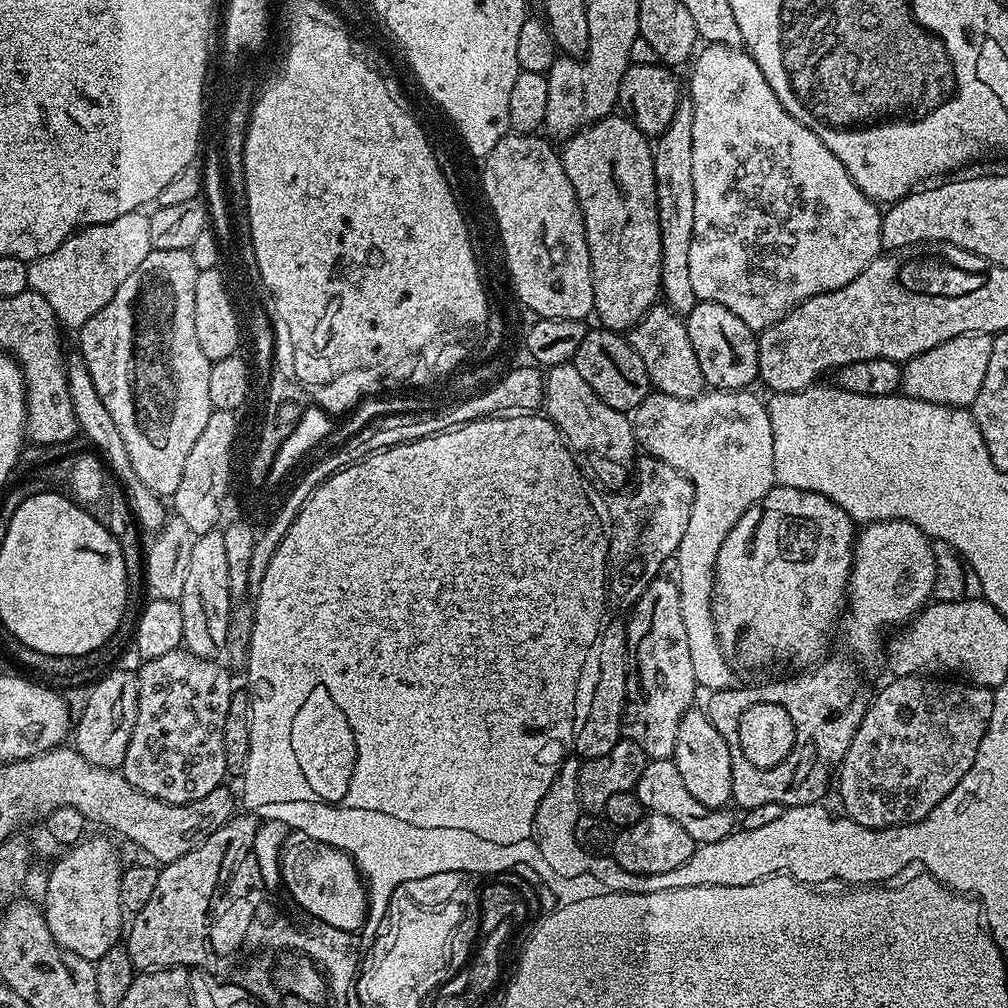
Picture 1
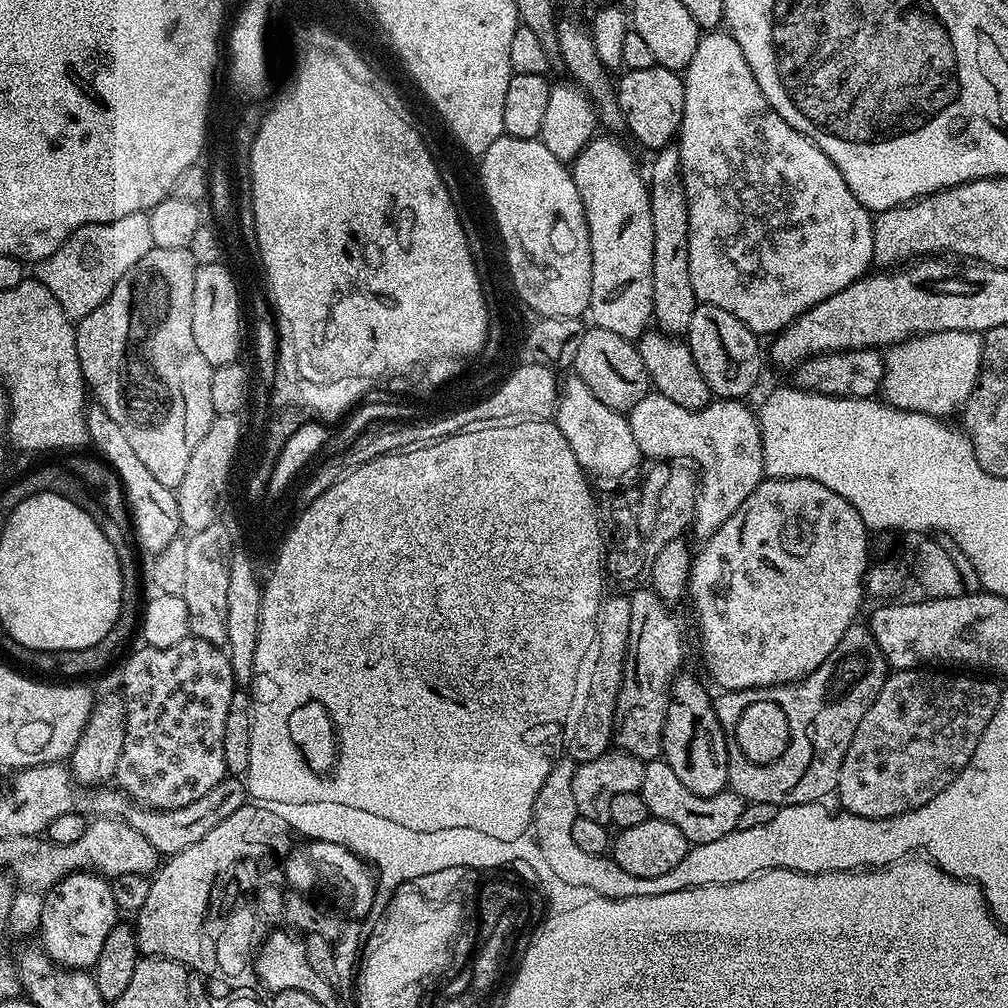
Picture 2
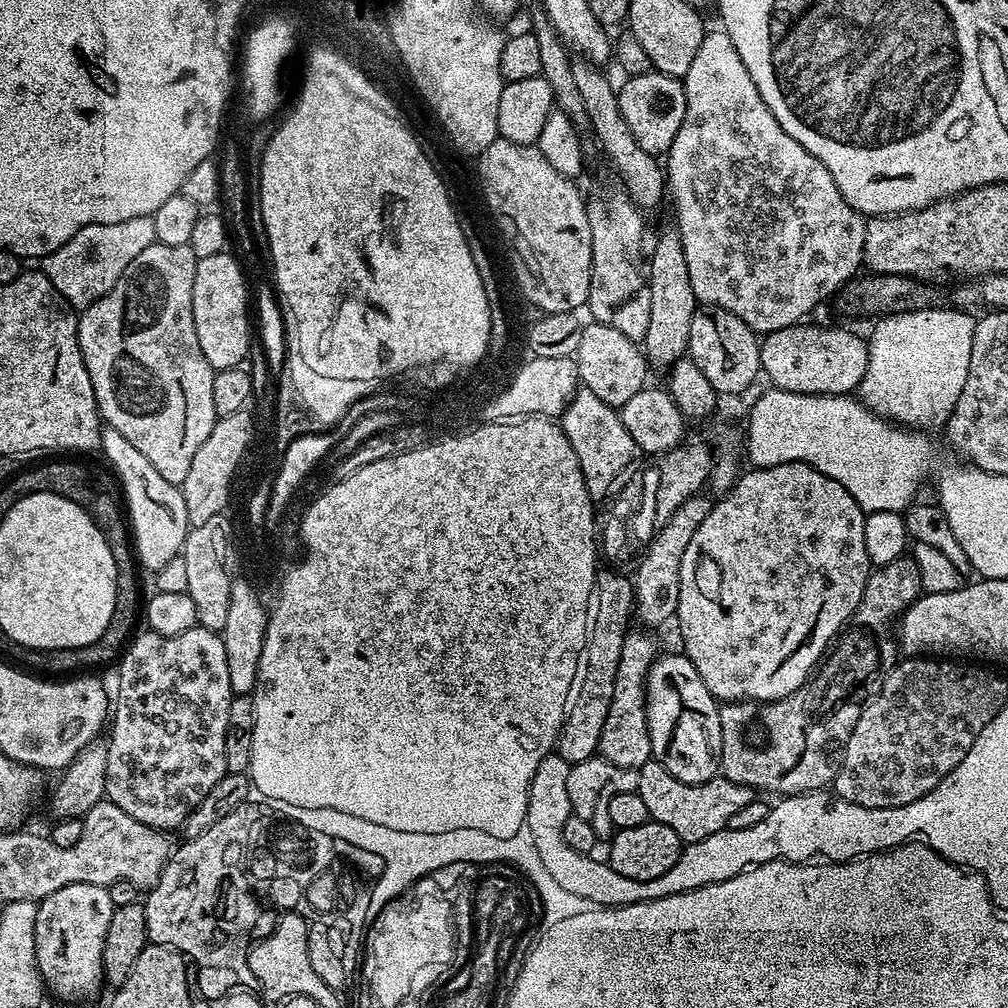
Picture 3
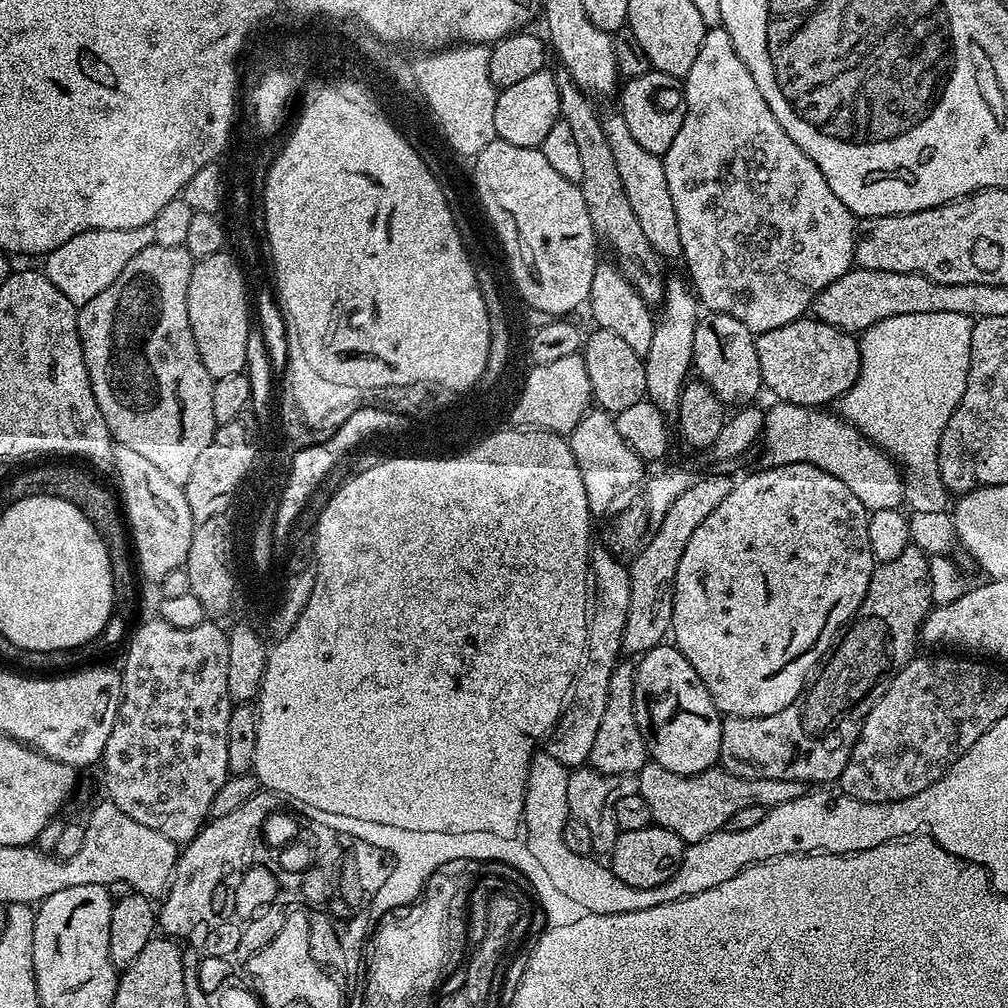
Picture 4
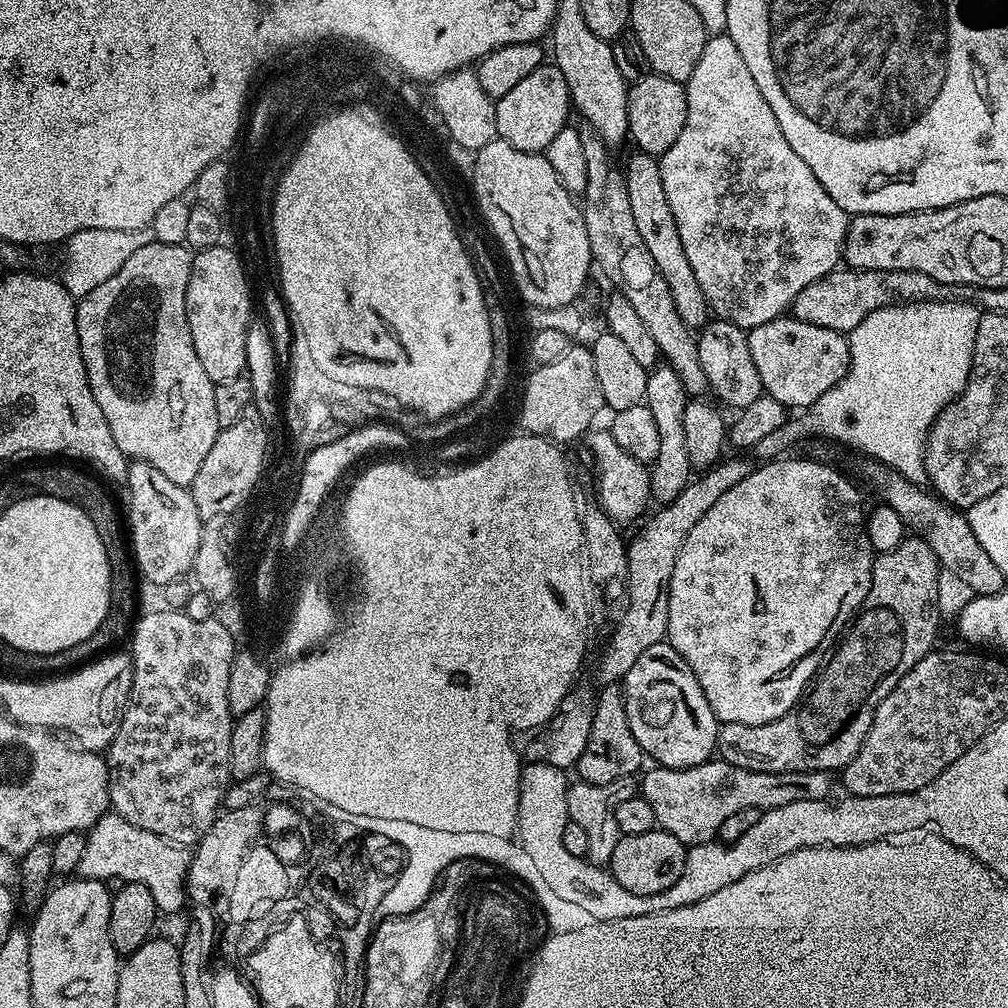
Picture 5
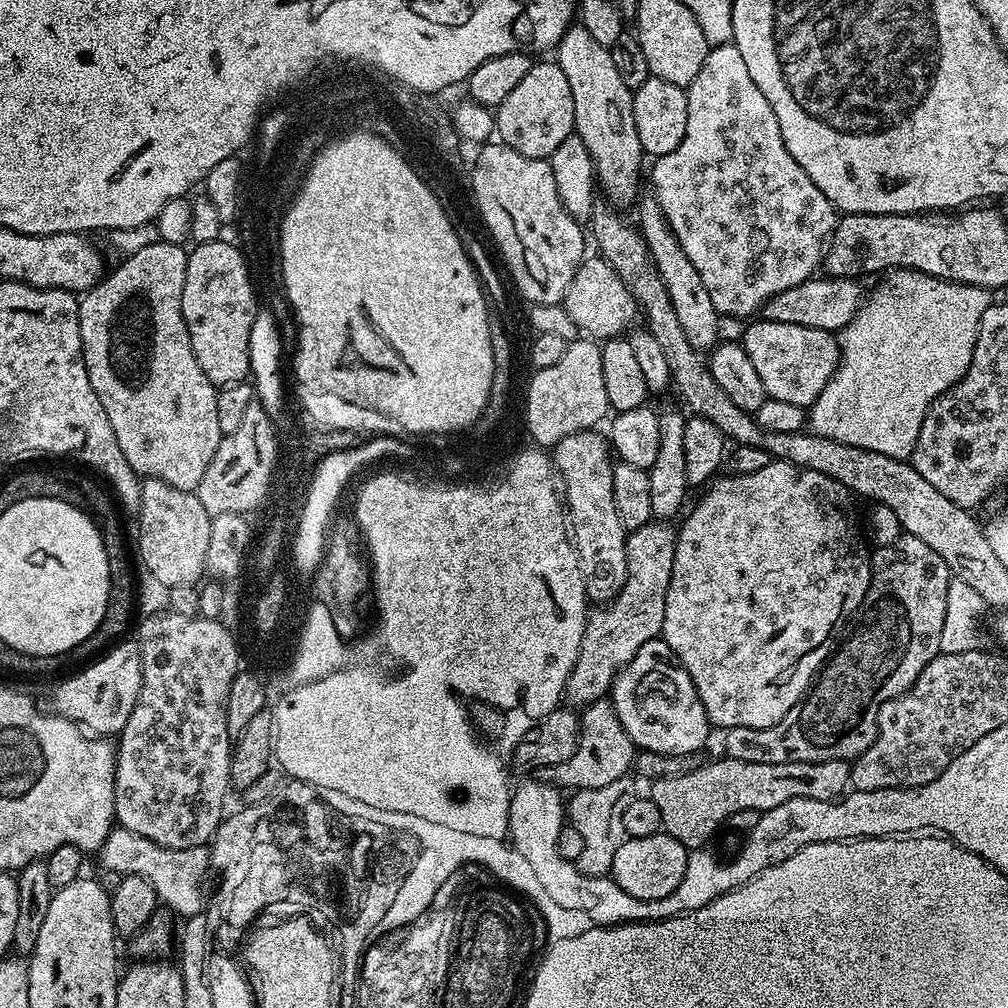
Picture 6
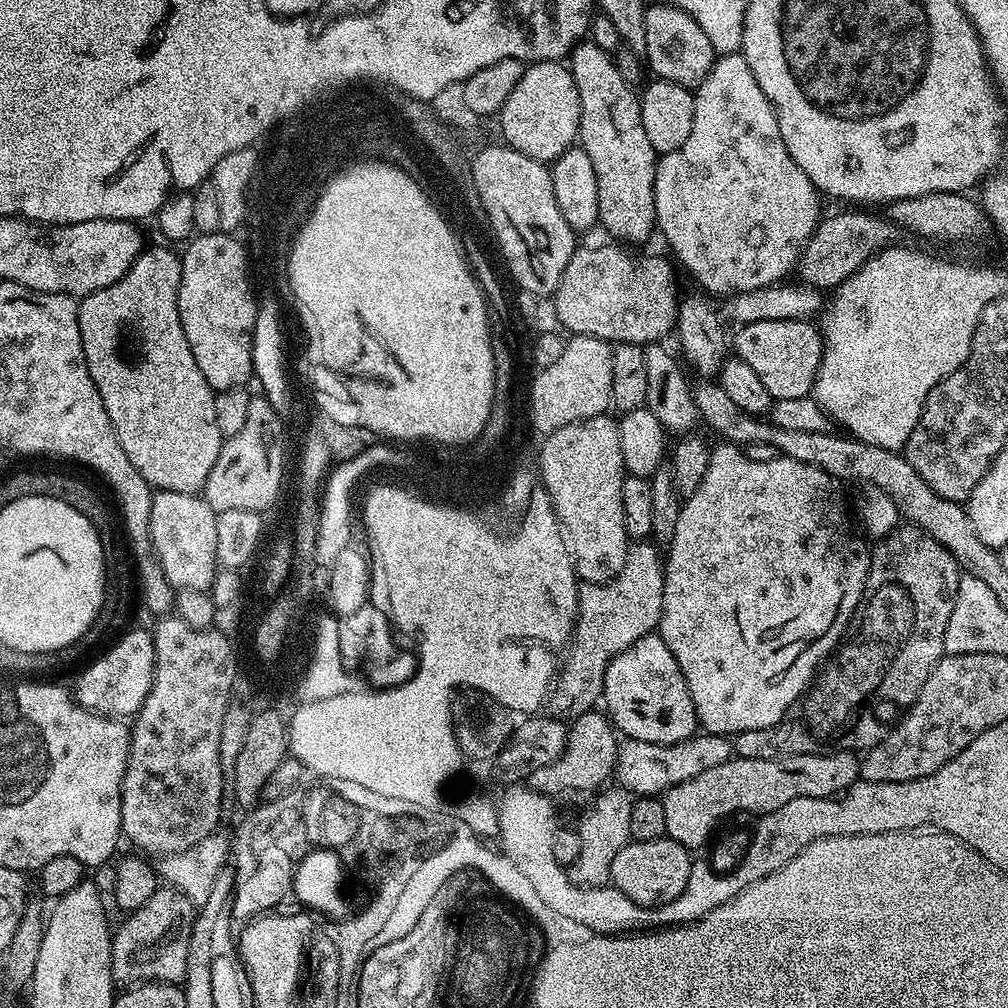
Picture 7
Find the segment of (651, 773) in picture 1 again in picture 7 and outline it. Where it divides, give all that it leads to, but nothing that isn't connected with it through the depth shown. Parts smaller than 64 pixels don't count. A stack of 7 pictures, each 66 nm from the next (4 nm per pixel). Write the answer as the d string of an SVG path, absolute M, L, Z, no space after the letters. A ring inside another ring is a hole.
M815 752L773 760L736 756L662 793L666 836L686 849L695 850L703 844L705 847L718 825L735 817L732 816L735 812L753 812L753 817L759 818L778 810L778 806L786 806L786 802L794 802L794 798L835 797L859 779L860 760L856 752Z

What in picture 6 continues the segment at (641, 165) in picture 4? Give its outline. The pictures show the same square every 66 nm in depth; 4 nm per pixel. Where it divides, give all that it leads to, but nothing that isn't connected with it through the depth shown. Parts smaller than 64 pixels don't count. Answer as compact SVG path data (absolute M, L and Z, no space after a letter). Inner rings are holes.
M641 195L638 200L639 208L640 236L650 250L652 261L662 282L666 282L666 294L670 294L674 314L678 314L678 323L681 324L682 331L690 341L690 346L701 350L715 348L721 339L720 323L722 323L722 317L714 310L714 302L710 302L710 294L706 294L706 286L702 286L702 278L698 274L698 270L694 270L690 258L686 258L686 250L682 250L682 242L678 242L674 230L670 230L670 222L666 222L666 214L662 214L662 206L658 206L655 195Z

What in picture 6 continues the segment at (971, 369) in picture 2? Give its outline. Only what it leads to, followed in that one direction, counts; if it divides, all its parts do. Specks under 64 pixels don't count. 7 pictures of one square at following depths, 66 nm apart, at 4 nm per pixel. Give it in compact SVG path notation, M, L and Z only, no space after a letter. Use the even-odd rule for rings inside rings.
M910 268L889 271L881 280L884 281L873 290L869 300L867 297L851 324L840 329L840 361L832 380L826 382L822 394L818 394L811 408L807 409L806 424L815 436L858 446L862 450L874 450L874 454L908 460L928 408L947 388L957 384L962 374L966 374L982 314L986 314L993 304L994 296L989 289L976 284L939 280Z

